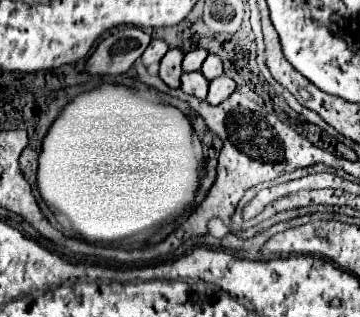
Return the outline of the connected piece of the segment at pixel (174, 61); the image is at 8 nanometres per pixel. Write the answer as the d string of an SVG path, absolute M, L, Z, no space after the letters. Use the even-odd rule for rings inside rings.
M170 49L162 61L160 61L160 77L166 85L172 89L180 87L180 75L182 75L182 57L184 53L180 49Z

